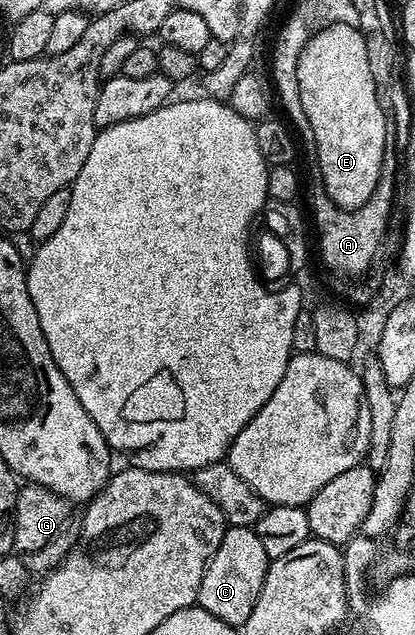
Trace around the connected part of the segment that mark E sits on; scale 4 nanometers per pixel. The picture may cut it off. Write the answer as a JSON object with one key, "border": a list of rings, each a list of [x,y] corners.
{"border":[[[334,24],[309,38],[297,62],[297,86],[301,90],[301,110],[305,112],[375,112],[367,116],[363,132],[359,124],[339,128],[339,124],[315,124],[313,155],[319,163],[319,176],[327,187],[327,196],[336,209],[365,206],[381,185],[383,155],[389,140],[371,140],[371,132],[387,131],[387,112],[379,100],[379,91],[369,71],[365,38],[358,28]]]}

